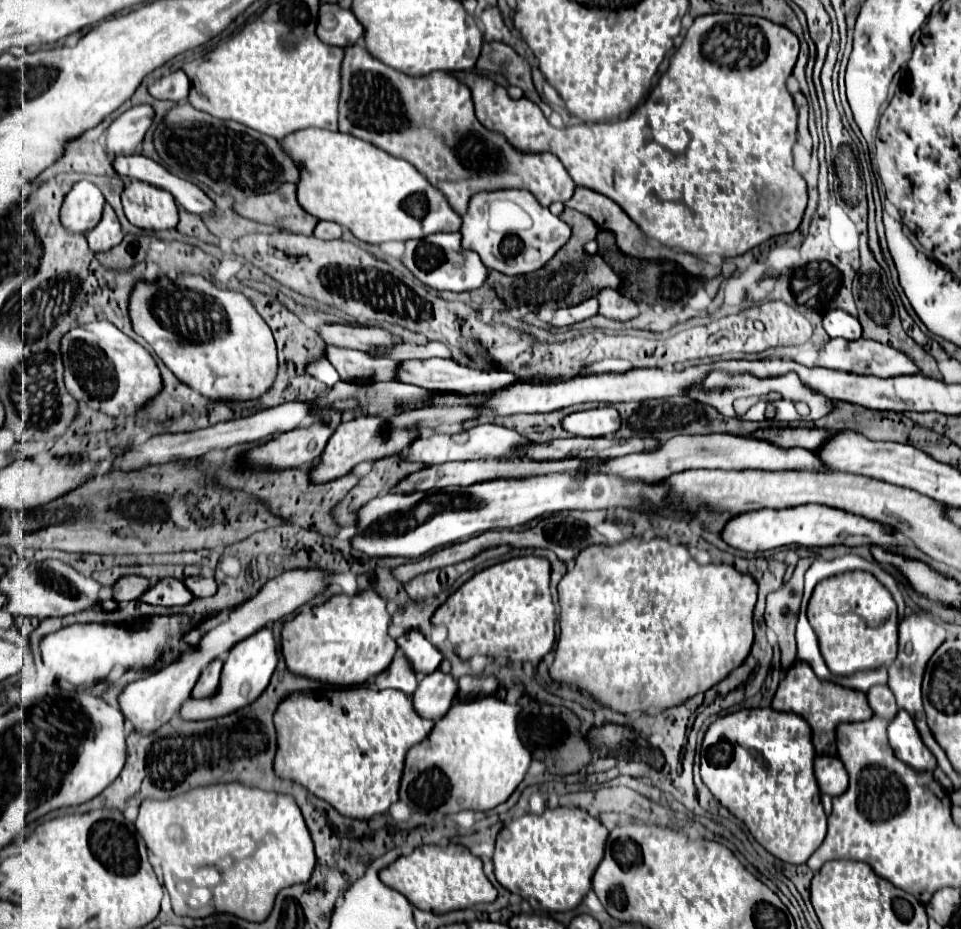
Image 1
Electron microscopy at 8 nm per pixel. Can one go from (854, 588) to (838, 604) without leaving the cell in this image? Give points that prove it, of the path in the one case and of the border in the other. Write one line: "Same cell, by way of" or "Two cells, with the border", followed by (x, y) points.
Same cell, by way of (842, 597)

